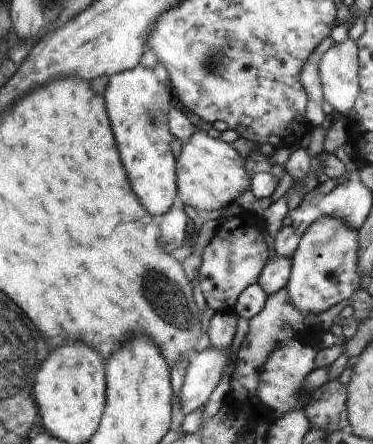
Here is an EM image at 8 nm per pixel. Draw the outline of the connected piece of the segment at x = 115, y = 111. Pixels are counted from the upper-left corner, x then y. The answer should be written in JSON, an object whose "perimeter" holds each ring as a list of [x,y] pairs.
{"perimeter":[[[140,65],[135,69],[111,76],[104,92],[105,102],[109,106],[109,118],[113,118],[113,130],[117,130],[117,146],[121,146],[121,159],[125,158],[125,170],[129,172],[129,182],[141,198],[141,206],[157,220],[167,213],[175,200],[175,158],[171,152],[171,134],[167,128],[167,112],[171,111],[171,92],[161,84],[153,70]]]}

